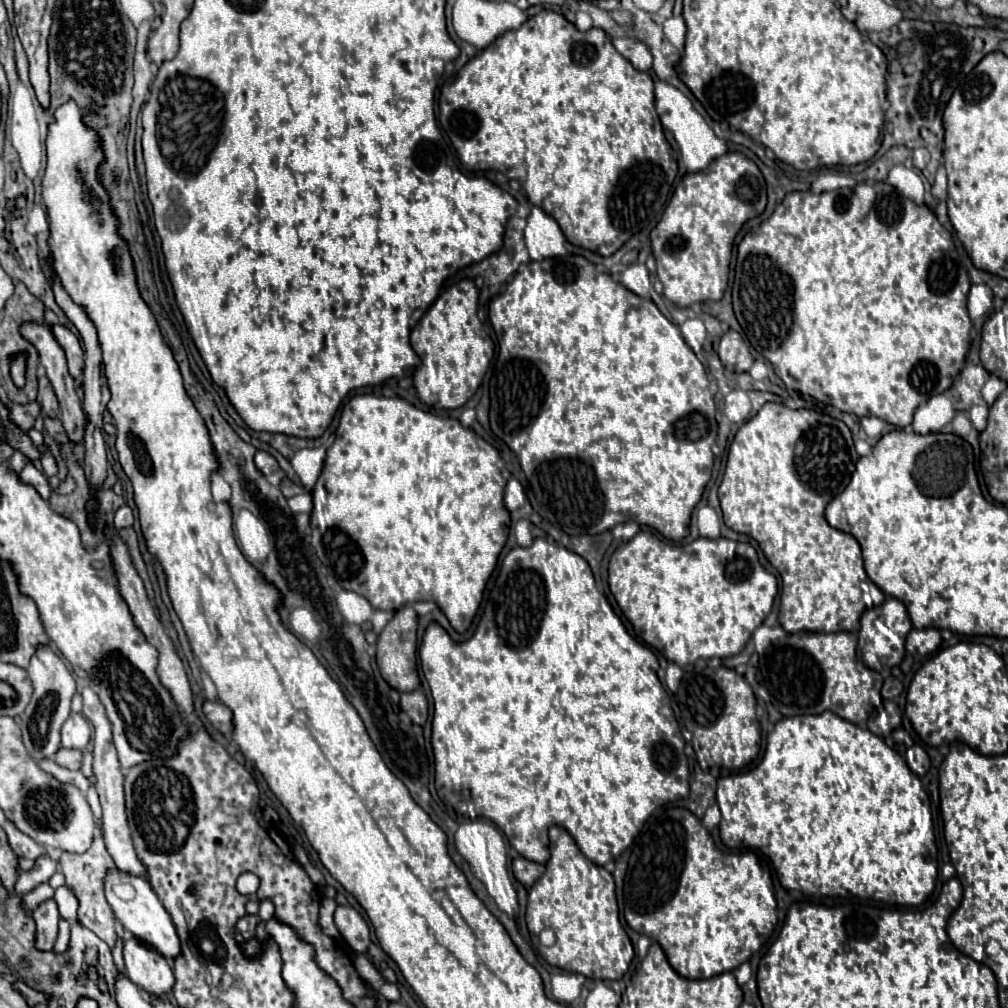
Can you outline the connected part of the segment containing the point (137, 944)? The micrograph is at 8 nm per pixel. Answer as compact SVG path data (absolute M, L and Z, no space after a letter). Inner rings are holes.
M137 938L125 940L123 958L129 980L143 986L147 992L155 996L163 996L175 984L175 976L169 960L145 942Z

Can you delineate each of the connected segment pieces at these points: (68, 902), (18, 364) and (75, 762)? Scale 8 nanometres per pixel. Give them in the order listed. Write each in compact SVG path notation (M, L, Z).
M67 886L57 888L53 900L59 906L61 918L65 918L67 922L77 922L77 898L73 896L73 892Z
M19 354L13 358L11 362L11 378L15 382L15 386L23 386L25 384L25 354Z
M59 748L59 752L55 754L55 760L57 760L57 764L63 766L63 768L79 770L79 768L81 768L81 760L83 760L83 752L81 752L81 750Z

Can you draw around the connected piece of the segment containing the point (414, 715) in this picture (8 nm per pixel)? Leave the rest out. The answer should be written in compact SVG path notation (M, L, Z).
M413 690L413 692L403 692L401 694L401 708L403 712L407 712L407 716L423 726L427 722L427 698L421 690Z

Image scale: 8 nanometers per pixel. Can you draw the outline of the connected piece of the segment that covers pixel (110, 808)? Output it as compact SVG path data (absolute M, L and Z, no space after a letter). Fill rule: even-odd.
M89 686L83 688L81 692L83 696L83 714L85 718L93 724L95 728L95 748L93 748L93 776L95 776L95 788L101 800L101 808L103 808L103 834L105 834L105 846L109 850L109 854L115 860L115 866L123 872L129 874L137 874L137 876L145 876L145 866L141 864L141 860L135 854L133 842L131 842L131 832L127 826L127 816L125 816L125 800L123 800L123 770L117 758L117 750L113 750L113 734L111 734L111 726L109 726L109 718L105 718L105 708L101 706L101 700L97 698L97 692Z

